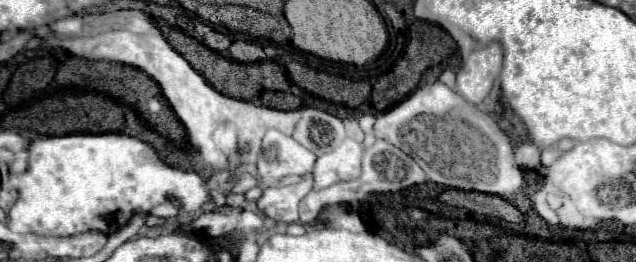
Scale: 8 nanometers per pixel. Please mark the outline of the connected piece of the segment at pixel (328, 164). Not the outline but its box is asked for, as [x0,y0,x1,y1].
[314,140,364,188]

